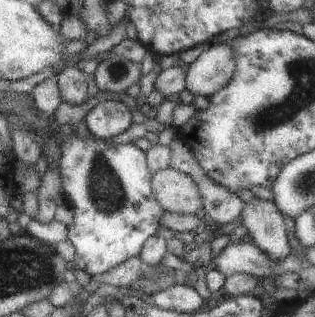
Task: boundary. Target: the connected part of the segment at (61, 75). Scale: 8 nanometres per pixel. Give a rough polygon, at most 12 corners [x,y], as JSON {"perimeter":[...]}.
{"perimeter":[[74,65],[57,72],[60,101],[81,105],[88,99],[89,76]]}

